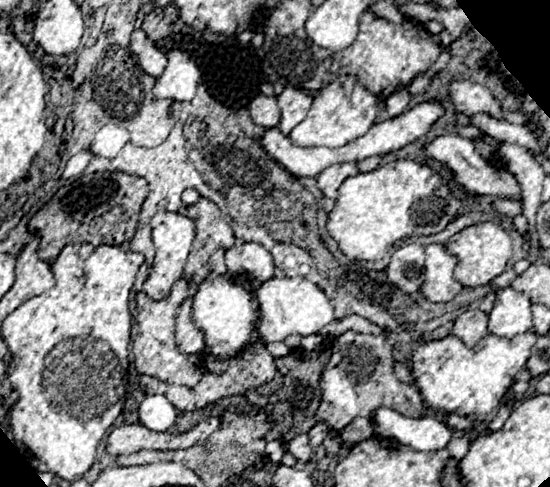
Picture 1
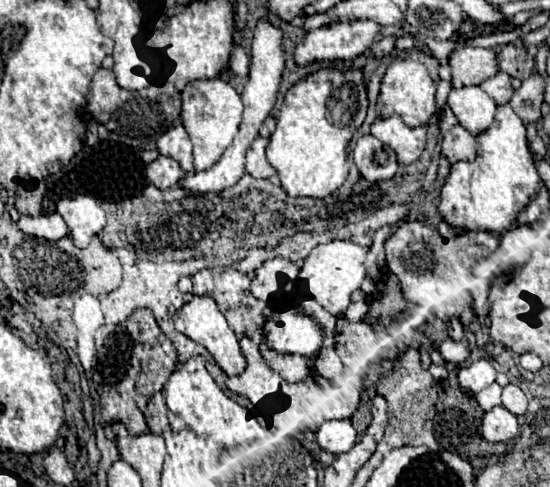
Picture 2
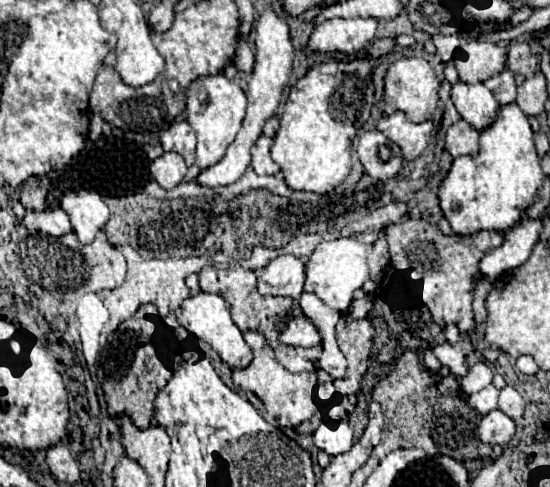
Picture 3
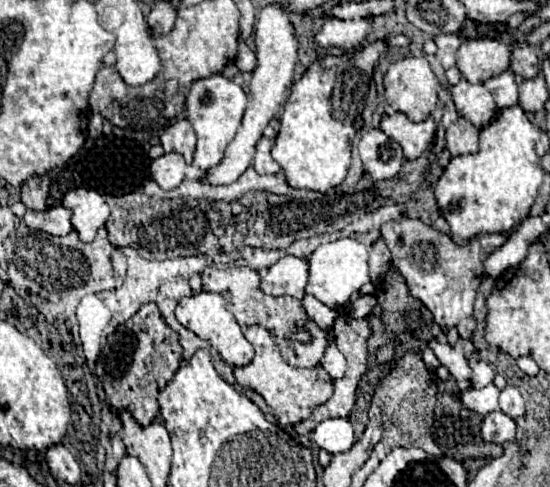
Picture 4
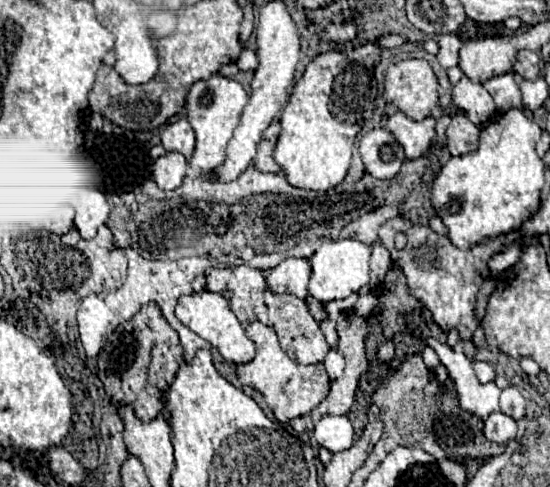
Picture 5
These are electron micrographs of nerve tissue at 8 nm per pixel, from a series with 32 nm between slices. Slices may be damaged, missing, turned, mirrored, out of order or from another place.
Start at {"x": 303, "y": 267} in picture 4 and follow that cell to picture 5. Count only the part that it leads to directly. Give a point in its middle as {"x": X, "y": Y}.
{"x": 293, "y": 276}

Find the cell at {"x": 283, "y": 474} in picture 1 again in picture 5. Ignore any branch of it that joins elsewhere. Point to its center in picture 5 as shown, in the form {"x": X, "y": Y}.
{"x": 485, "y": 373}

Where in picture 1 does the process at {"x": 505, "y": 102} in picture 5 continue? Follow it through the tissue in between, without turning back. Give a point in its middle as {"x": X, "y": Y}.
{"x": 544, "y": 320}

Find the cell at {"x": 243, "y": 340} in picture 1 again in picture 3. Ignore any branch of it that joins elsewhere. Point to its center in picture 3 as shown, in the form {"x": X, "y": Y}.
{"x": 299, "y": 330}

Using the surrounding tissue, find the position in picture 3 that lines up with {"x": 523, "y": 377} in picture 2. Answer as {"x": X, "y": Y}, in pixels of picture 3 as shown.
{"x": 519, "y": 380}

